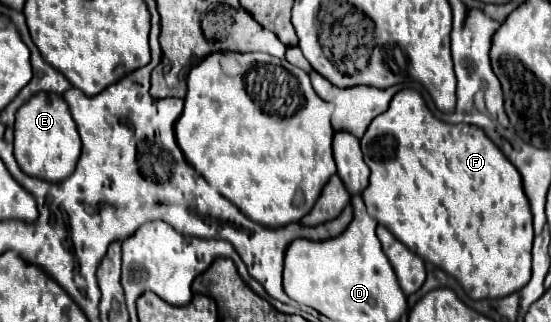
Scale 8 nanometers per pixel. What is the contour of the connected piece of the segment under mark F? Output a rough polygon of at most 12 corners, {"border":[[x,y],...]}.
{"border":[[400,90],[370,216],[474,300],[530,280],[522,176]]}

